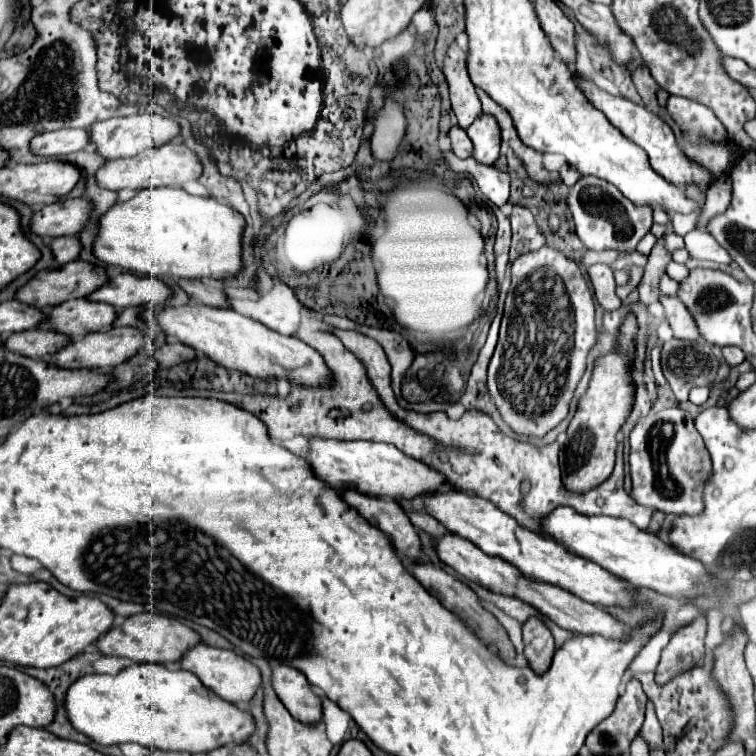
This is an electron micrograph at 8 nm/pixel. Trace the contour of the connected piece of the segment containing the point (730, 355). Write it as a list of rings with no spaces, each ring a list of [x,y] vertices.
[[[722,348],[722,356],[730,366],[738,366],[744,362],[744,352],[740,348]]]

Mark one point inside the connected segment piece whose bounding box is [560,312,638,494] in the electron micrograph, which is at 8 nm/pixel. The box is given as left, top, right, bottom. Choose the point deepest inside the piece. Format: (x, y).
(587, 459)

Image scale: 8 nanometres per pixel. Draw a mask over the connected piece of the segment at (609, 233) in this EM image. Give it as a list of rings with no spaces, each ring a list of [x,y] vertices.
[[[582,176],[568,196],[568,206],[574,216],[576,234],[590,250],[606,250],[614,248],[620,254],[628,254],[636,250],[636,244],[652,226],[652,206],[638,206],[630,202],[614,184],[600,180],[596,176]]]

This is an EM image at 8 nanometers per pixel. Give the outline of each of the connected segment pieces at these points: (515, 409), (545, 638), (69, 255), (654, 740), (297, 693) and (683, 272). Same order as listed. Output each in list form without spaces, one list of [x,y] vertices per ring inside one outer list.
[[[550,246],[516,258],[512,264],[512,284],[506,296],[500,340],[488,366],[490,396],[494,398],[504,422],[516,434],[542,438],[548,430],[566,418],[568,404],[574,396],[576,384],[584,374],[586,356],[594,342],[594,302],[578,264]]]
[[[530,618],[522,630],[524,630],[524,656],[528,660],[528,666],[536,674],[544,674],[550,668],[556,650],[552,634],[538,618]]]
[[[76,236],[74,238],[54,238],[50,242],[50,248],[56,258],[56,266],[64,266],[72,260],[78,260],[82,252],[82,242]]]
[[[648,702],[648,706],[646,706],[646,720],[644,720],[644,724],[642,724],[640,734],[644,736],[644,740],[648,740],[650,748],[662,746],[662,726],[660,726],[660,722],[658,722],[658,718],[656,718],[654,704],[652,704],[652,702]]]
[[[278,666],[274,668],[272,684],[282,704],[296,720],[312,726],[322,722],[322,698],[314,694],[300,670],[292,666]]]
[[[670,262],[668,264],[668,276],[676,282],[682,282],[686,276],[688,276],[688,268],[684,264],[676,264],[676,262]]]

